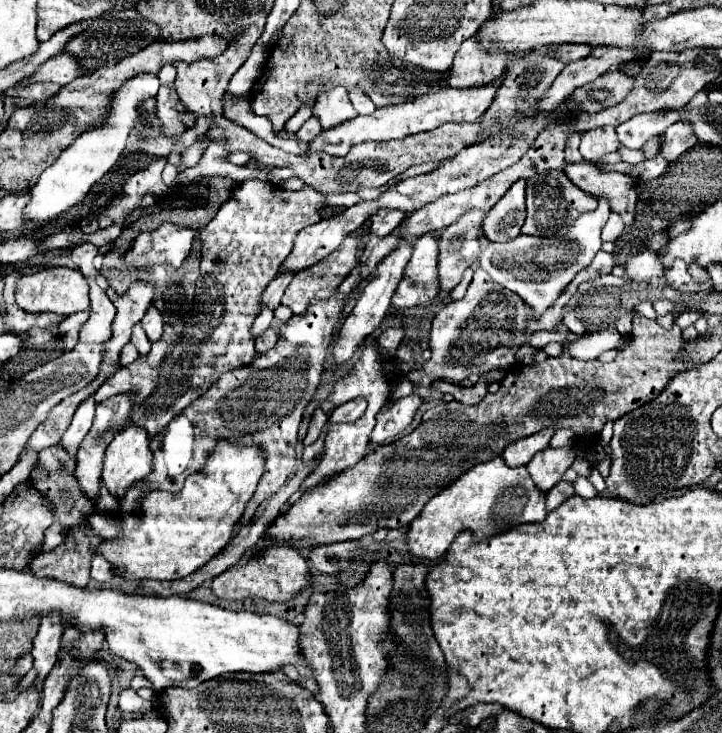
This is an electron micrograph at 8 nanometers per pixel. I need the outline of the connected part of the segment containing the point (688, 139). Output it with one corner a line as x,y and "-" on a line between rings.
681,121
681,123
671,125
665,131
665,145
663,145
661,153
665,155
667,161
675,161
681,153
695,147
697,143
699,143
699,139
695,137
695,131
691,129
691,123

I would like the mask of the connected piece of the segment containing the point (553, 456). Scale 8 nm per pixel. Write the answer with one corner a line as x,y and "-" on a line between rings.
547,447
539,451
531,461
529,461
529,473
537,487
541,491
549,491
555,483
559,483
565,475
565,471
571,467
575,461
575,451
571,447
565,449
553,449

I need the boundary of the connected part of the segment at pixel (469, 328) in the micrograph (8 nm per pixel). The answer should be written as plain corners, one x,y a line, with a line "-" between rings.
599,251
593,257
591,265
585,271
581,271
575,277
575,281
571,281
567,291
559,295
557,303
551,309
547,309
543,317
535,317
535,311
531,309
531,305
519,301
519,295
491,281
491,277
483,269
477,269
471,285
467,287
467,293
461,299
447,303
435,315
431,337
429,337
431,359
427,365
423,365
417,371
417,379
425,385
431,385
435,379
447,379
451,383
461,383
469,375
479,375
493,367
509,369
511,365
515,365
515,351
525,343
527,335
533,331
541,331
541,329
545,331
557,329
563,323
563,307
577,293
579,285
611,273
613,265
615,265
615,253

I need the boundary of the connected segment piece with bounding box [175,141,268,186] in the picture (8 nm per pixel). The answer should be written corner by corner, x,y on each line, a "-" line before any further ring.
215,141
207,147
207,151
203,153
201,161
192,169
182,171
175,180
178,185
188,185
199,175
208,175
209,177
227,177
241,183
248,179
259,179
268,182
267,169
260,168
252,164
248,166
248,170
233,163
229,163
229,155
231,151
225,151
225,141

